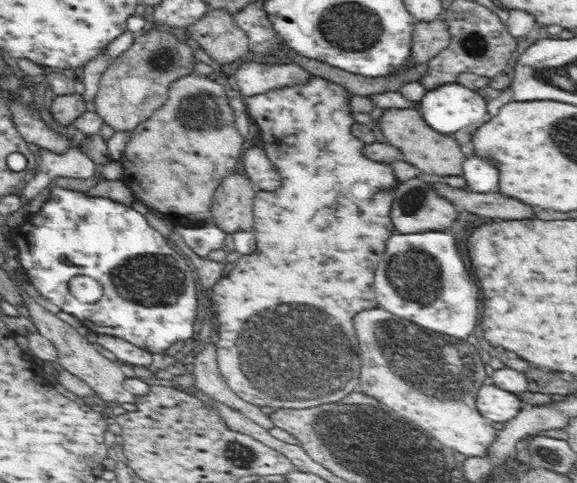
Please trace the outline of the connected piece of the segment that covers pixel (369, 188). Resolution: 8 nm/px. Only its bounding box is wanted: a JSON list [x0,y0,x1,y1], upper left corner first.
[213,77,398,411]

